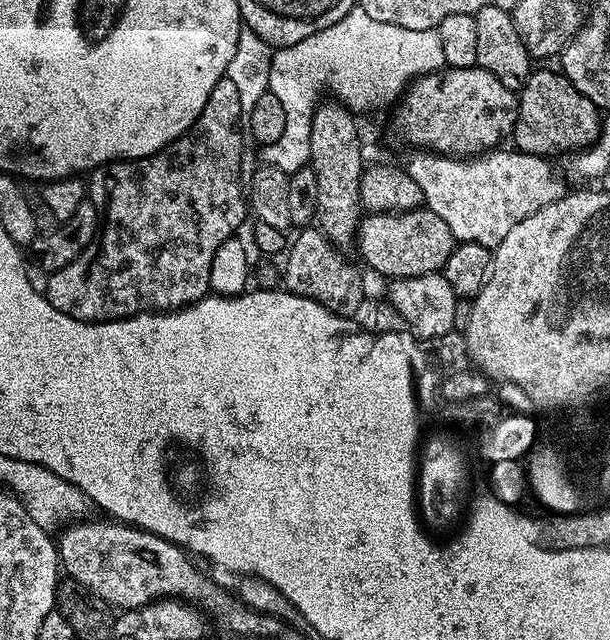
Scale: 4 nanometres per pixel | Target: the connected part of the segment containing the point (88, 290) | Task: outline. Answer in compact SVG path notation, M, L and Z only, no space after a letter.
M226 75L219 79L219 83L215 83L215 91L211 91L211 99L207 103L207 107L203 107L203 111L199 115L199 119L188 131L186 131L183 136L179 139L175 139L169 144L165 149L160 149L155 155L147 155L146 157L140 157L134 161L114 161L104 170L105 181L109 184L109 210L104 210L103 220L99 225L99 232L95 238L95 243L91 245L86 245L82 249L81 254L77 256L76 259L72 261L67 267L58 269L56 271L50 272L49 275L49 286L45 292L45 296L48 297L49 302L53 304L55 308L59 311L63 311L67 315L71 315L75 319L80 321L121 321L124 317L133 317L137 313L152 313L154 311L172 311L175 309L184 309L186 305L194 305L197 301L204 299L207 294L210 292L209 280L211 279L211 261L215 259L215 253L219 251L219 247L223 242L230 240L234 236L233 233L241 224L245 221L245 213L247 217L247 193L243 188L243 181L241 185L241 133L243 137L243 114L241 108L239 107L239 90L235 87L235 83L231 83L231 79Z

